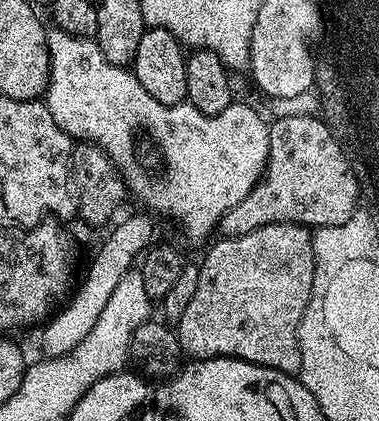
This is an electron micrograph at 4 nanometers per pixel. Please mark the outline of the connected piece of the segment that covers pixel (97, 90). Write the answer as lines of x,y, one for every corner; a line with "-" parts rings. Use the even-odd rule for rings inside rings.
52,27
47,33
47,46
51,69
45,103
49,114
53,114
53,122
57,122
57,126
61,126
61,130
65,130
72,141
95,144
102,148
112,164
119,169
128,193
132,197
136,196
144,204
142,207
156,216
168,221
176,220
180,230
189,239
203,240
210,232
214,233
224,214
233,210
233,206
237,206
237,202
241,202
241,198
245,198
245,194
249,194
249,190
253,190
255,183
263,177
263,171
267,168
271,129
268,121
263,121
249,105
233,102
221,110
221,114
212,116
201,114
201,110
186,102
165,106
157,102
157,98
153,98
153,94
149,94
141,82
137,82
134,71
113,66
113,62
101,54
94,39
65,34
65,30
-
142,128
159,143
163,151
163,164
167,167
163,176
146,172
135,157
135,135

